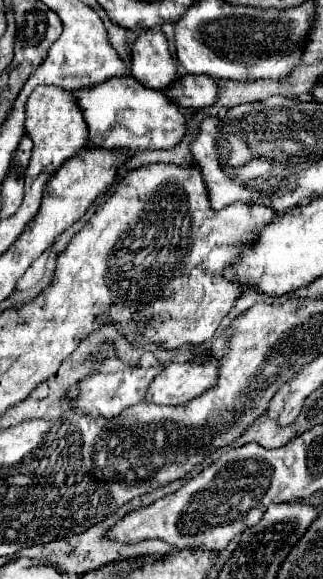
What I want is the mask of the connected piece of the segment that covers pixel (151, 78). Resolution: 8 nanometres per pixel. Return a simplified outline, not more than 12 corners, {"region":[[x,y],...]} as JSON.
{"region":[[161,29],[131,45],[131,75],[165,91],[177,77]]}

